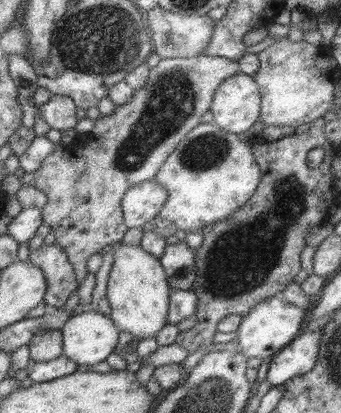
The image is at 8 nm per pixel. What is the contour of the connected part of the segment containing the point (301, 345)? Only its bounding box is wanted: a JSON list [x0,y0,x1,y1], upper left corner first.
[266,328,322,386]

